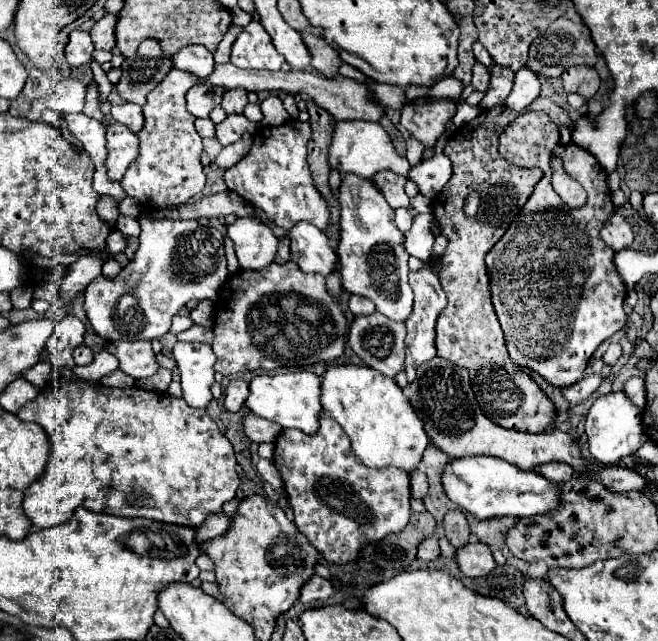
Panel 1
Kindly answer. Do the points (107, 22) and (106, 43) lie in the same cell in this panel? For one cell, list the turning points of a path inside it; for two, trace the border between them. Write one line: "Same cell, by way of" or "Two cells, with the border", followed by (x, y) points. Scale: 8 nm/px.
Same cell, by way of (108, 33)

